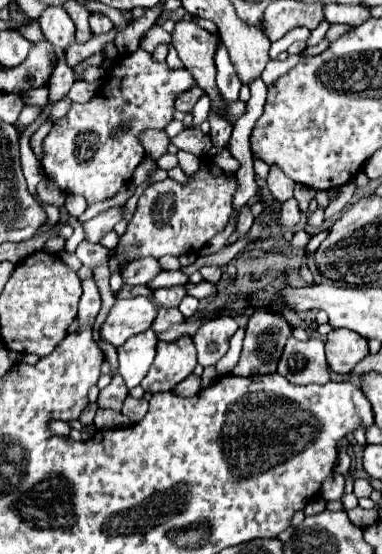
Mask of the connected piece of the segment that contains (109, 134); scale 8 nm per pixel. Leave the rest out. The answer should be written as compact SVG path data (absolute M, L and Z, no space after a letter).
M139 48L131 54L125 54L119 58L117 66L113 66L107 74L107 78L101 84L101 90L97 96L93 96L85 104L73 104L69 114L61 118L49 132L49 136L43 142L45 156L41 160L41 166L55 184L65 194L79 194L89 204L113 198L121 186L131 182L131 176L137 168L137 164L145 158L143 144L139 140L139 134L149 128L163 130L175 114L175 100L179 94L193 88L197 82L193 80L191 72L185 68L169 68L165 62L159 64L153 60L151 52Z

